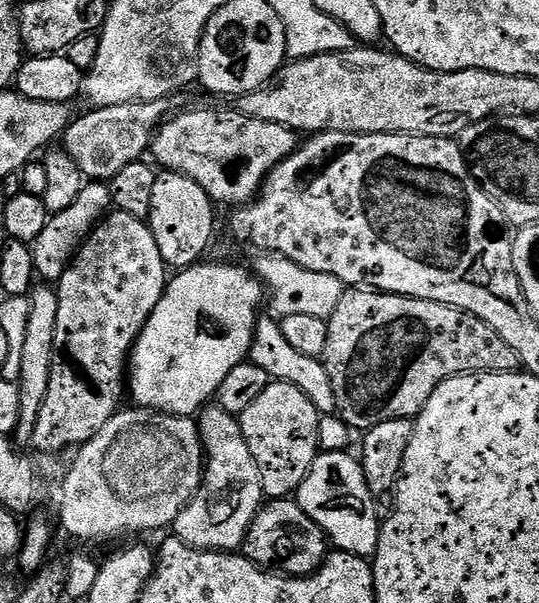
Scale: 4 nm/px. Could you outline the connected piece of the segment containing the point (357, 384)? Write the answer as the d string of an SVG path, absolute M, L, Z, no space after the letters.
M354 286L343 291L340 306L336 306L336 310L330 315L326 325L328 326L328 346L324 346L324 354L320 359L328 370L328 378L332 378L332 391L336 393L336 402L338 403L337 415L342 417L342 421L351 430L358 430L358 428L365 430L389 420L417 418L424 410L428 398L432 398L436 386L440 386L440 382L453 376L464 376L468 372L517 372L520 368L516 350L512 350L512 346L508 346L508 342L504 342L504 338L500 338L500 334L496 334L496 330L492 330L492 326L488 326L488 322L476 318L476 314L440 302L417 300L411 296L393 296L390 292L376 292L361 286Z

